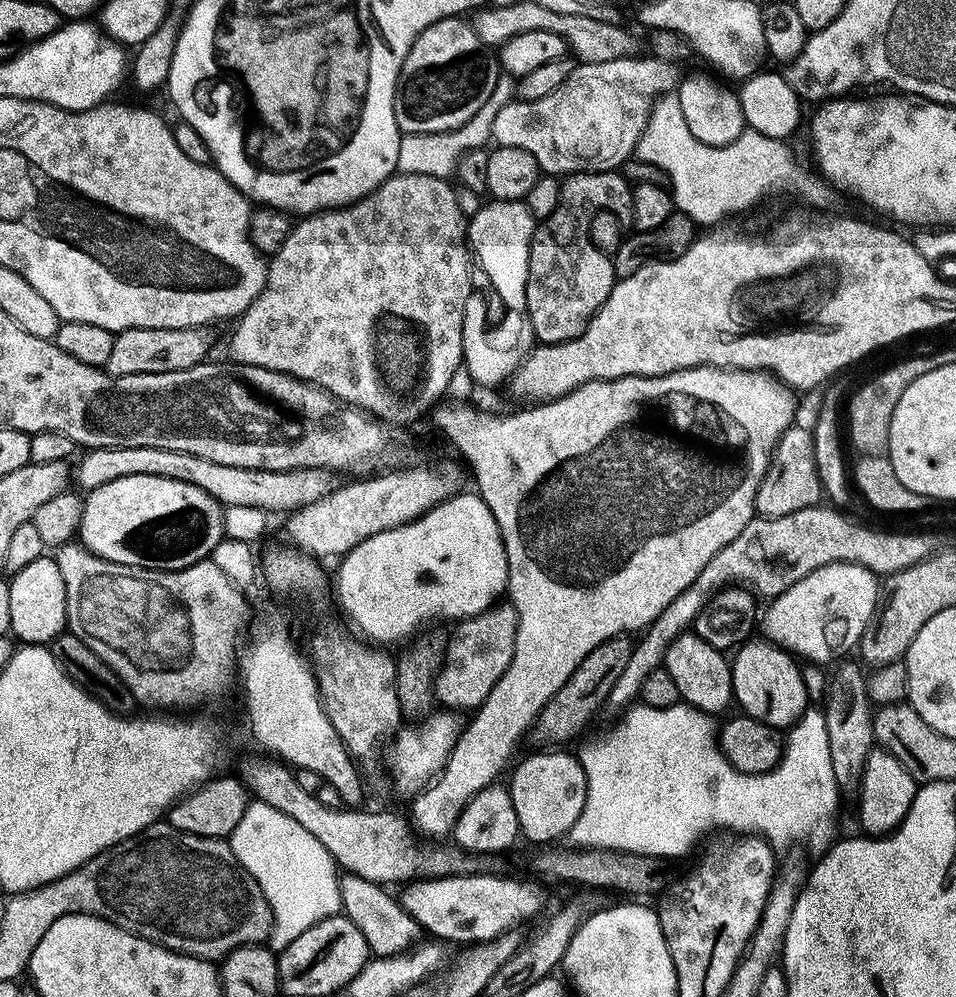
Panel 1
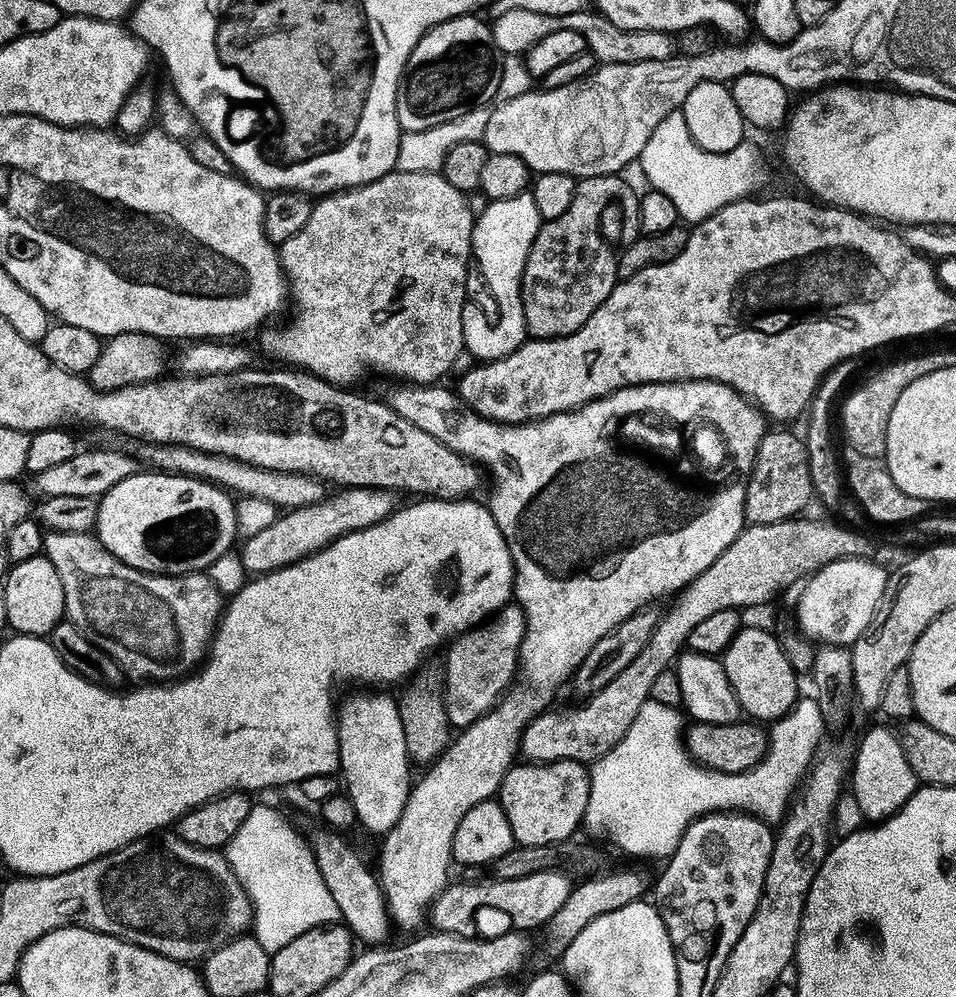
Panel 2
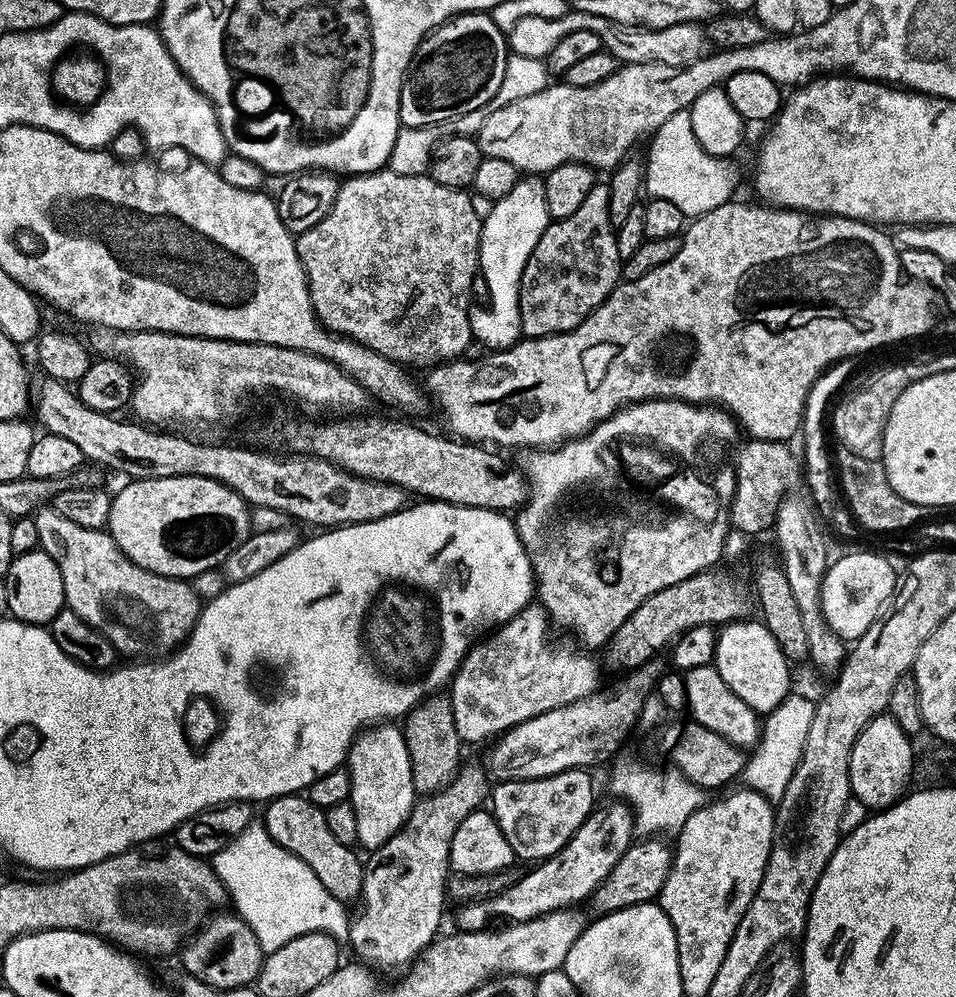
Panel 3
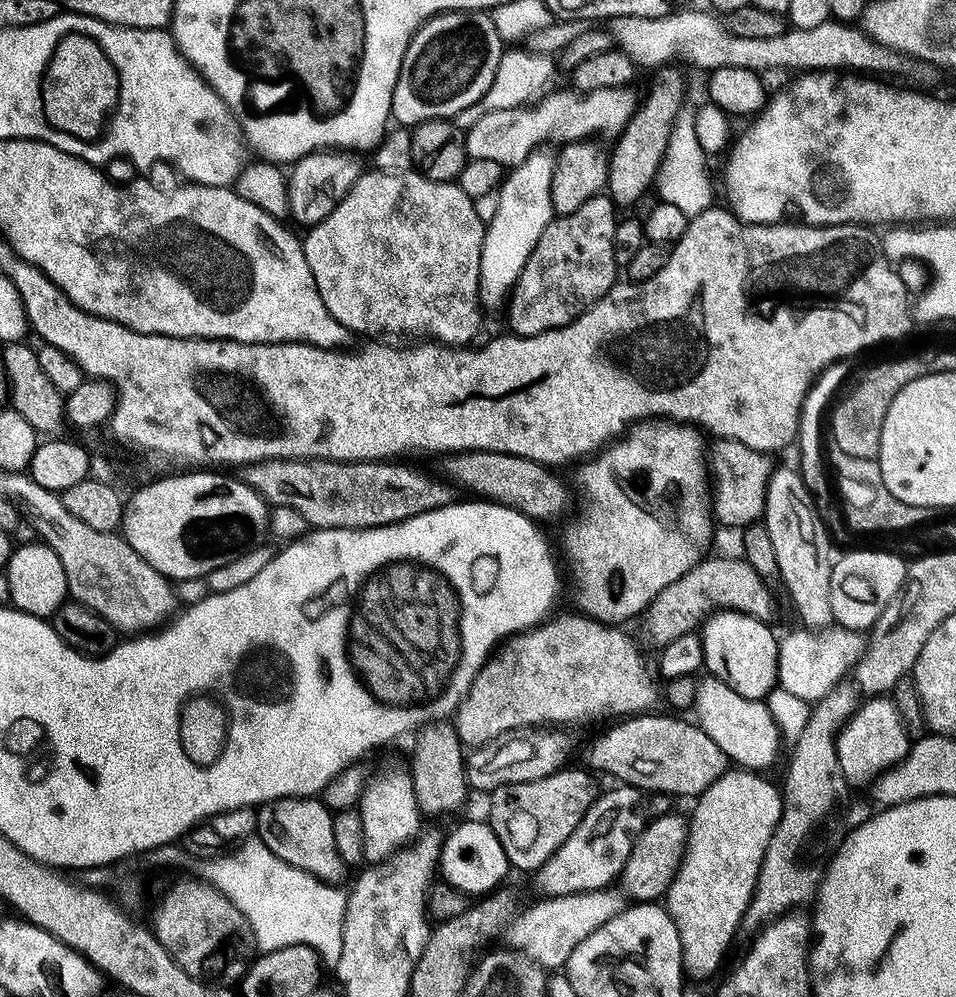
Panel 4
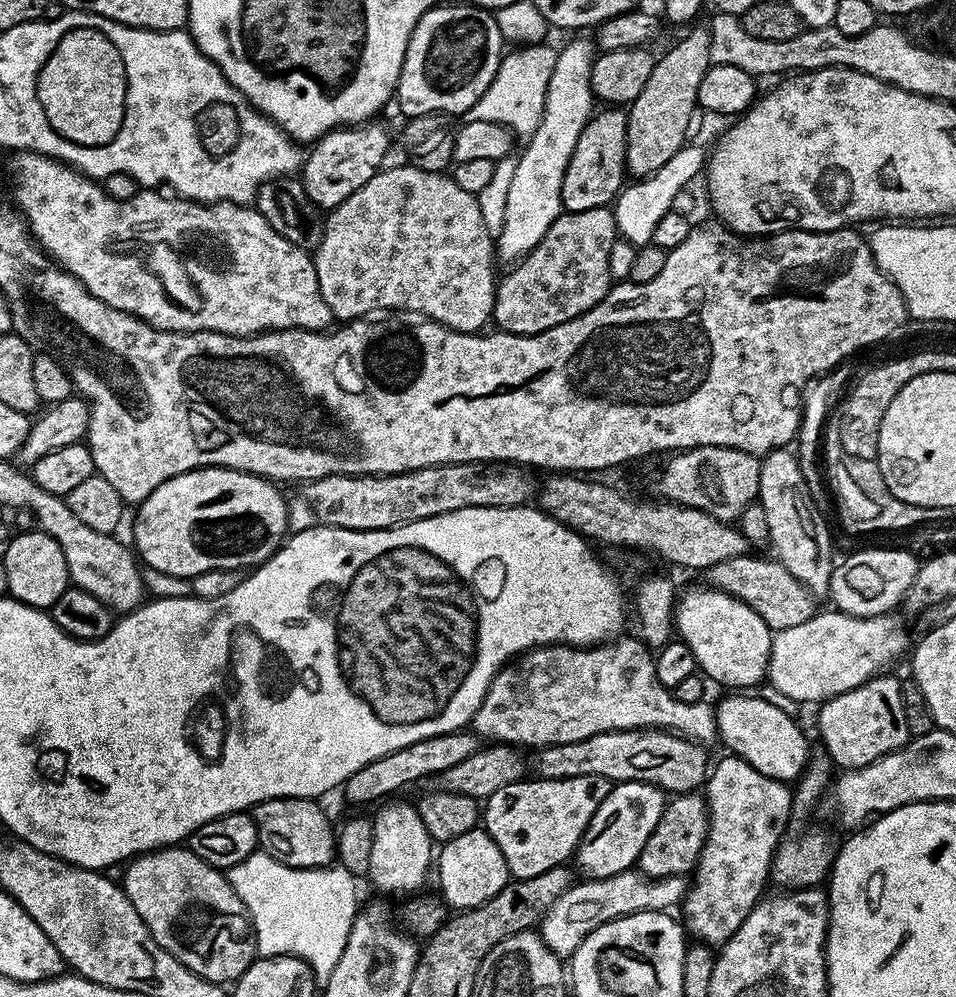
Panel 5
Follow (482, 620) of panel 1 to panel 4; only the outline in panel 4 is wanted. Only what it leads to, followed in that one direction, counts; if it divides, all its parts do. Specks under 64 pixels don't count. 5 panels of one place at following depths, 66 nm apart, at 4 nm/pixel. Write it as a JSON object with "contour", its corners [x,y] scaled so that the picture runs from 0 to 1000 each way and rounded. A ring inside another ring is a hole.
{"contour":[[[610,616],[601,617],[578,617],[559,630],[531,639],[516,653],[475,715],[482,747],[501,748],[521,740],[521,736],[529,736],[540,730],[598,728],[594,726],[611,726],[635,714],[645,714],[645,719],[656,720],[685,711],[682,709],[686,706],[686,698],[688,702],[688,686],[686,690],[673,656],[652,634],[654,631],[629,626]]]}

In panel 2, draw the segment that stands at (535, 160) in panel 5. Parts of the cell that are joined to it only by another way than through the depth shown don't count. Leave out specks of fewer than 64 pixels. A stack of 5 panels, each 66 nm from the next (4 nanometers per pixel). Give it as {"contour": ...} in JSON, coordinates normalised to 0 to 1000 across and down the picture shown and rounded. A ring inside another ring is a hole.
{"contour":[[[545,195],[528,201],[516,201],[507,204],[506,214],[497,218],[494,226],[494,256],[497,264],[502,264],[502,273],[519,300],[519,309],[523,318],[519,325],[510,322],[510,317],[495,303],[486,304],[483,311],[483,331],[485,348],[495,353],[502,363],[526,361],[539,349],[550,341],[548,328],[548,304],[544,298],[544,280],[554,255],[554,247],[563,235],[567,224],[563,207],[554,195]]]}

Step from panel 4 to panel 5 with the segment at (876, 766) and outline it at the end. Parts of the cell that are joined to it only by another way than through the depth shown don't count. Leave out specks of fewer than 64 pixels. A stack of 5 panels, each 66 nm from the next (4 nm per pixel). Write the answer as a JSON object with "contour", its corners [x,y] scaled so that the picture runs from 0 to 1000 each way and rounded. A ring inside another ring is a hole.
{"contour":[[[917,676],[907,682],[902,688],[897,688],[888,694],[877,696],[870,702],[861,703],[857,707],[858,713],[858,738],[862,741],[861,753],[870,761],[876,771],[886,772],[901,770],[927,756],[939,753],[950,745],[950,725],[948,724],[948,712],[944,704],[942,683],[933,678]]]}

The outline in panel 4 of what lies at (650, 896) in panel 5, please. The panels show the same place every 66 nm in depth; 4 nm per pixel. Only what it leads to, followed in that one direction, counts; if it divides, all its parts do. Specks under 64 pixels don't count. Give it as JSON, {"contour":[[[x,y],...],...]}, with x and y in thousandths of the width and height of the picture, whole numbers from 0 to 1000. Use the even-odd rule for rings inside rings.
{"contour":[[[637,889],[620,895],[606,895],[591,899],[565,901],[562,907],[547,912],[544,918],[531,928],[530,950],[553,959],[560,967],[570,973],[586,973],[591,970],[600,953],[621,933],[626,933],[638,921],[642,921],[655,910],[655,900],[647,890]]]}

